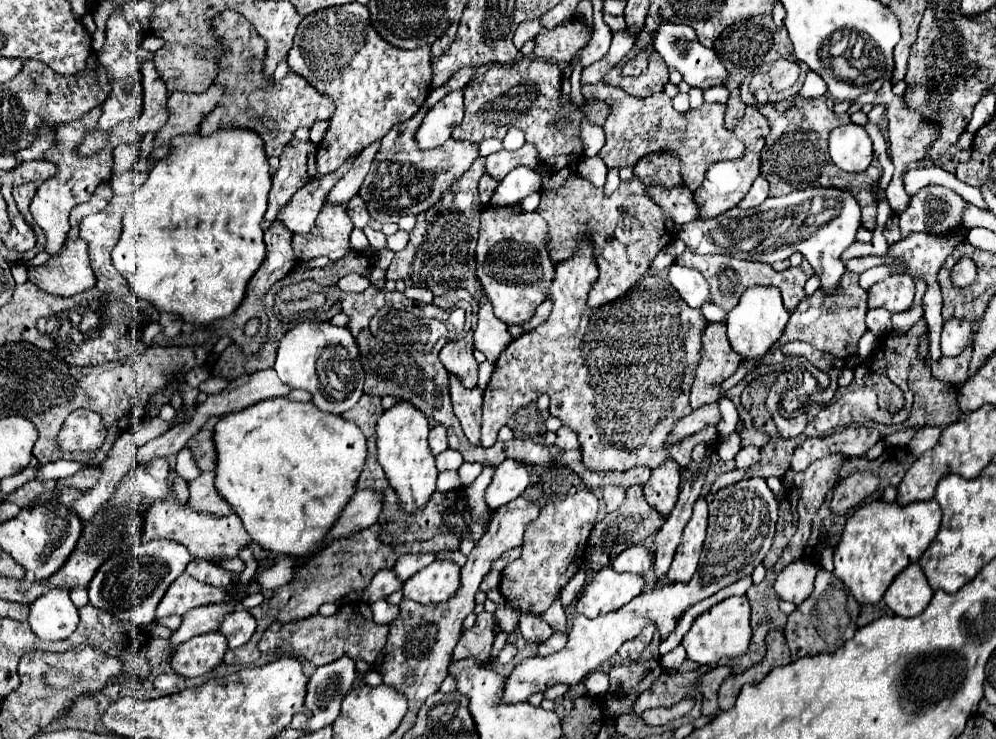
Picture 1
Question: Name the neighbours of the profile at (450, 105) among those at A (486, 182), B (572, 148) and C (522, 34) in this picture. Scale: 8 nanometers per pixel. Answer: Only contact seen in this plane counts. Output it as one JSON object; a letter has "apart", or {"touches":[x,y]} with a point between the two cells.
{"A":"apart","B":{"touches":[463,113]},"C":"apart"}

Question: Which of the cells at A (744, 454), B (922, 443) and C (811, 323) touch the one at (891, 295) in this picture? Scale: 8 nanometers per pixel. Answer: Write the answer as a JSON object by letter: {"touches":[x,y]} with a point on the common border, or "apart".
{"A":"apart","B":"apart","C":{"touches":[866,299]}}

